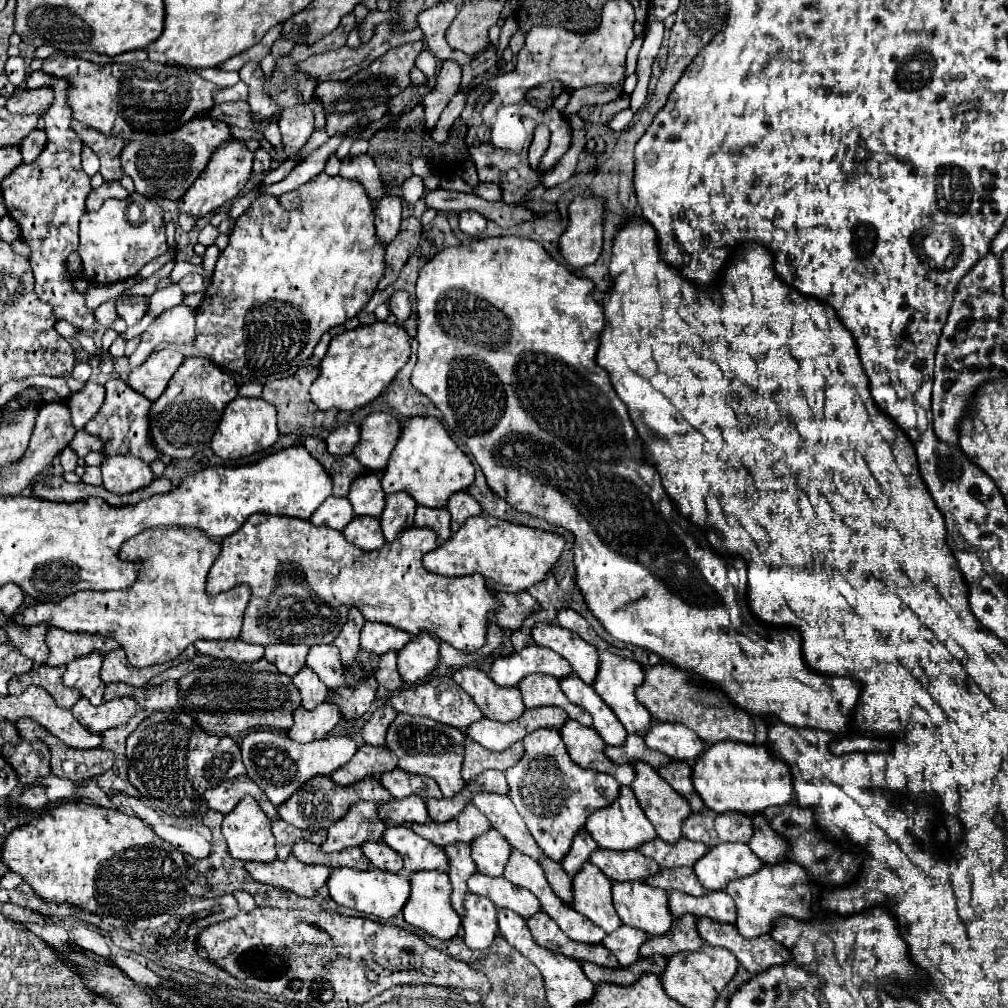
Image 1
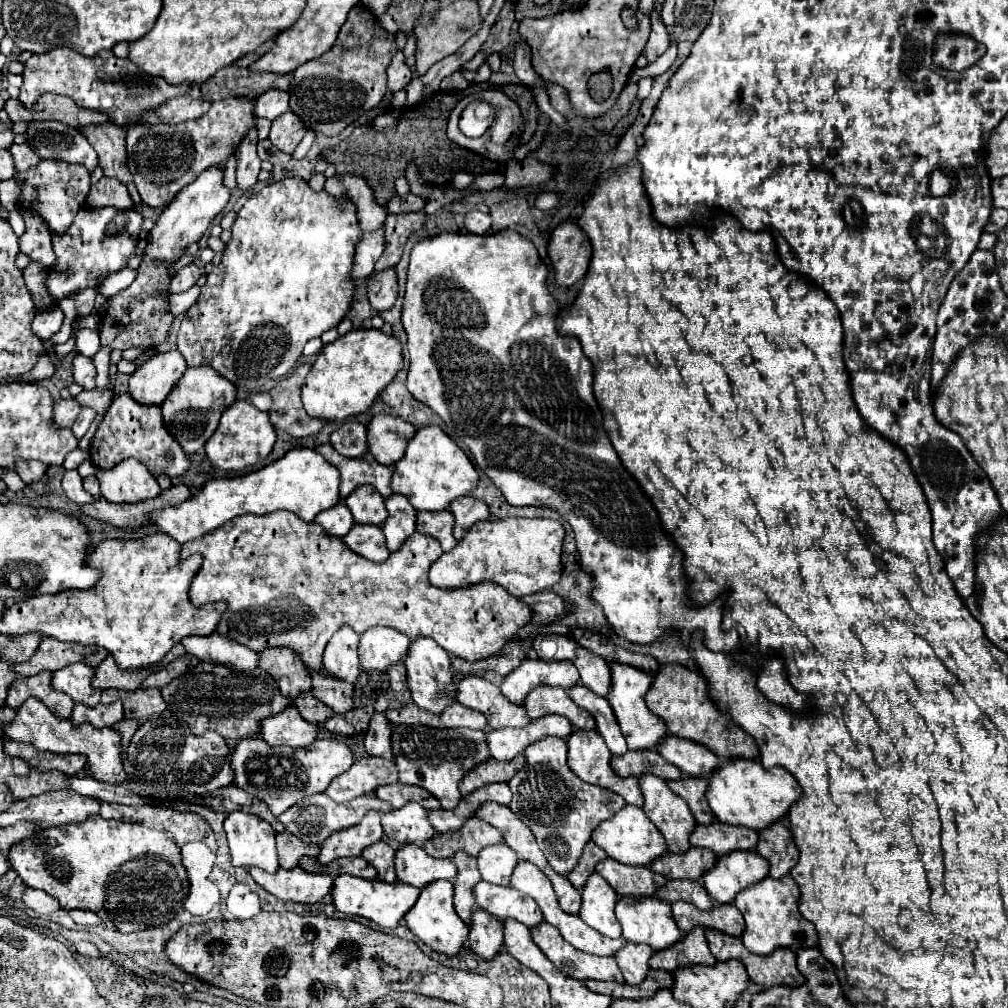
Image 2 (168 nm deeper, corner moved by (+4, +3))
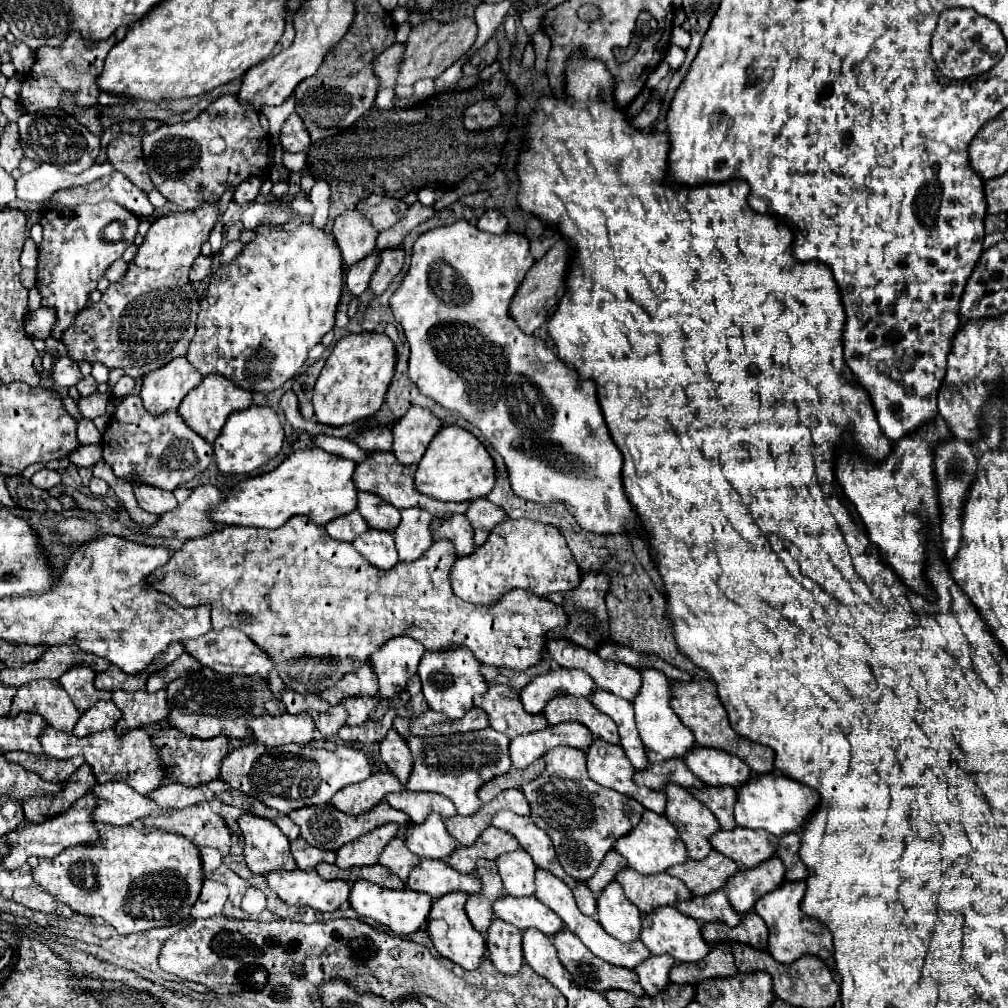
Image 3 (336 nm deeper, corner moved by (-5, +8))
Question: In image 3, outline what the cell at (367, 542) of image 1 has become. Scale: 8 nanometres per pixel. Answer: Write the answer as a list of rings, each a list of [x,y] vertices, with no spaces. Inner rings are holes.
[[[368,528],[352,544],[376,568],[388,570],[394,564],[398,564],[398,552],[396,552],[396,546],[394,546],[392,532],[380,532],[380,530]]]

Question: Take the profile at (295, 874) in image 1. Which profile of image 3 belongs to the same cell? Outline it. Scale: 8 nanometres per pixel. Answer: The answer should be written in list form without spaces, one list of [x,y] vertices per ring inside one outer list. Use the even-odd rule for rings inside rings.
[[[276,870],[266,874],[268,886],[286,904],[312,906],[320,912],[340,908],[350,894],[346,880],[322,880],[316,870]]]

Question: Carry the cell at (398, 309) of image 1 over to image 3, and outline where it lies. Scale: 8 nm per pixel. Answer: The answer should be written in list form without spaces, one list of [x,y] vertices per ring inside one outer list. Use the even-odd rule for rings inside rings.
[[[402,248],[382,250],[382,262],[370,280],[370,290],[376,296],[384,294],[386,288],[390,286],[390,282],[400,274],[402,266],[404,266],[404,250]]]

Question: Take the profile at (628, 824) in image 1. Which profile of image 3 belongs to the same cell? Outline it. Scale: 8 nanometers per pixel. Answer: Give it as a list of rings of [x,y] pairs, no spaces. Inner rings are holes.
[[[644,810],[642,818],[640,818],[640,826],[636,826],[632,832],[620,836],[614,842],[614,850],[620,852],[626,858],[628,866],[640,874],[658,874],[658,872],[664,872],[668,866],[682,864],[688,860],[686,846],[680,840],[676,828],[664,816],[660,816],[652,810]]]

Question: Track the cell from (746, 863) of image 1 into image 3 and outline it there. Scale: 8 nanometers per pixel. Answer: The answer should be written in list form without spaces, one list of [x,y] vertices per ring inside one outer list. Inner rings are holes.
[[[772,856],[756,868],[742,868],[734,876],[726,880],[724,892],[728,894],[730,904],[738,910],[738,914],[746,914],[754,910],[754,902],[776,890],[784,882],[784,864],[778,856]]]

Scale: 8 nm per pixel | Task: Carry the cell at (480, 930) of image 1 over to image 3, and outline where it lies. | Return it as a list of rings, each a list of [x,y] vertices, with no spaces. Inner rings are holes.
[[[496,918],[486,932],[486,948],[490,962],[498,972],[516,974],[522,966],[522,932],[516,926]]]

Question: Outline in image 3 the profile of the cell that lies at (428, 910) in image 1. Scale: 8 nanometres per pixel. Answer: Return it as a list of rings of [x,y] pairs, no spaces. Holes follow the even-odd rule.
[[[452,892],[452,894],[444,894],[444,898],[436,898],[432,902],[432,910],[428,914],[426,932],[428,932],[434,948],[444,958],[460,964],[466,970],[476,970],[480,966],[480,960],[482,960],[484,952],[486,952],[486,942],[484,942],[484,936],[474,930],[472,922],[468,920],[468,916],[464,912],[466,898],[468,896],[464,896],[462,892]]]

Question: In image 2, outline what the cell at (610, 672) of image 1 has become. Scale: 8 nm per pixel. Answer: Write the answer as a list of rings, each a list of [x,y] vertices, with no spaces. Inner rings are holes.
[[[611,663],[611,675],[613,675],[613,685],[611,685],[611,693],[607,695],[607,701],[611,703],[611,707],[617,715],[619,727],[627,739],[629,749],[633,749],[633,751],[655,749],[657,743],[661,739],[665,739],[669,733],[667,733],[665,721],[661,717],[657,717],[655,713],[651,713],[645,705],[645,695],[653,683],[653,677],[637,667],[621,665],[621,663]]]

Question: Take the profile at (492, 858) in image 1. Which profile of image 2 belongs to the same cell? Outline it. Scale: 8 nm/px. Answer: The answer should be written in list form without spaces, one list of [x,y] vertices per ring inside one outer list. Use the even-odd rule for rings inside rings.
[[[499,843],[499,845],[485,847],[479,853],[477,861],[479,861],[479,871],[481,871],[483,881],[507,887],[511,873],[515,869],[515,863],[519,859],[517,859],[515,851],[511,851],[511,847],[507,847],[505,843]]]

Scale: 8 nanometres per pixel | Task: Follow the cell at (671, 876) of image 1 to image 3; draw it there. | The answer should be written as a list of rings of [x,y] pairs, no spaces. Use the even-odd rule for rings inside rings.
[[[714,890],[706,896],[694,896],[688,902],[678,902],[676,908],[682,914],[688,914],[696,920],[704,920],[704,922],[712,922],[712,920],[720,920],[728,926],[736,926],[738,924],[738,914],[734,912],[734,908],[728,902],[728,896],[724,894],[724,890]]]

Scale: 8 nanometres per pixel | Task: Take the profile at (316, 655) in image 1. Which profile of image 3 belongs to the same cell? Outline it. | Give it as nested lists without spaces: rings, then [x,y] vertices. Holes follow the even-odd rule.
[[[350,696],[350,698],[344,698],[342,704],[348,710],[346,724],[348,726],[358,726],[360,722],[368,720],[368,716],[370,716],[374,704],[376,704],[376,698],[370,698],[370,696]]]

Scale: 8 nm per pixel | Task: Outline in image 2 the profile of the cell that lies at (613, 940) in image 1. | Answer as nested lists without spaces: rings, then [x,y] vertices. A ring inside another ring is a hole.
[[[627,943],[623,951],[615,955],[617,965],[629,985],[639,985],[649,971],[649,959],[653,955],[653,949],[647,945],[637,945],[637,943]]]

